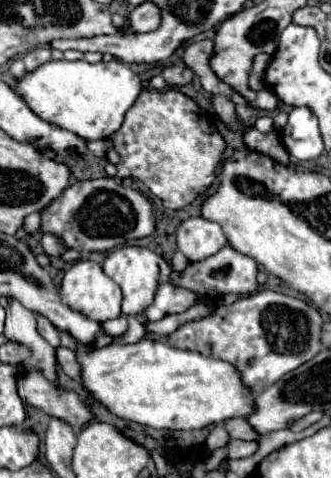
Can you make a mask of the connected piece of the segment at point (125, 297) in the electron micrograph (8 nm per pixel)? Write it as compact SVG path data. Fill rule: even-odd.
M126 246L108 252L104 264L104 272L122 288L122 314L142 314L150 302L154 300L154 292L158 288L158 256L140 246Z

